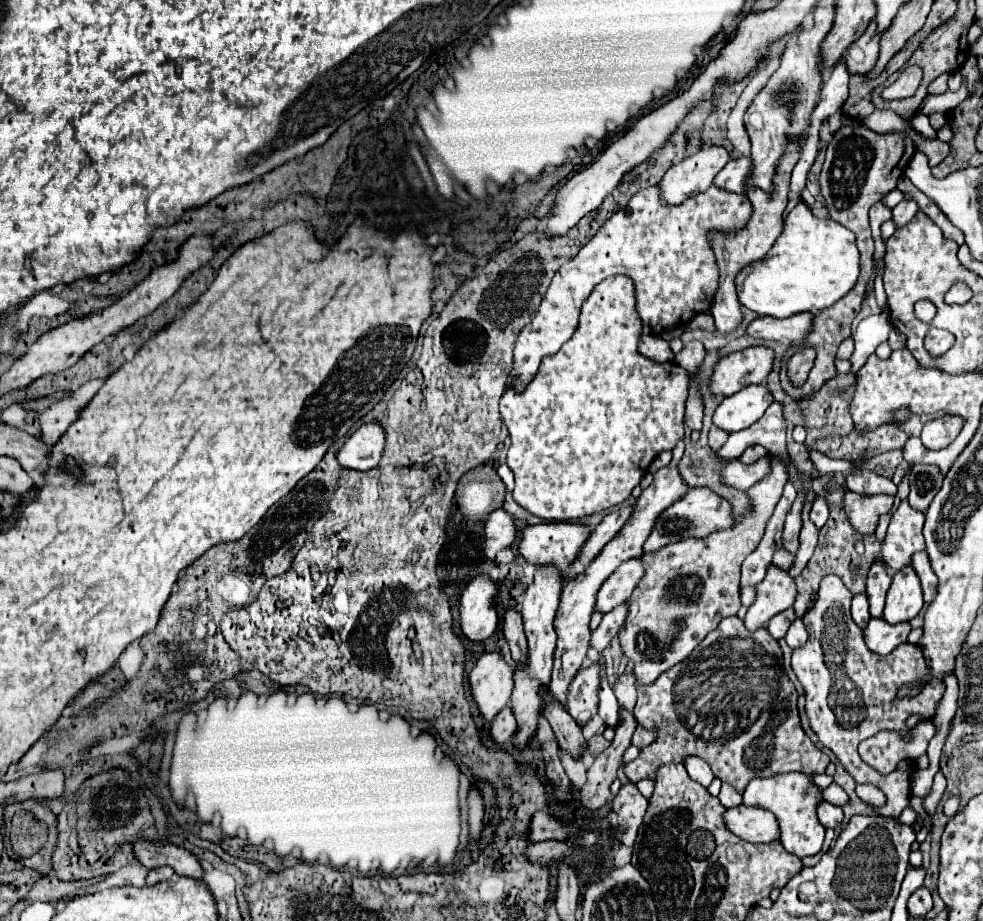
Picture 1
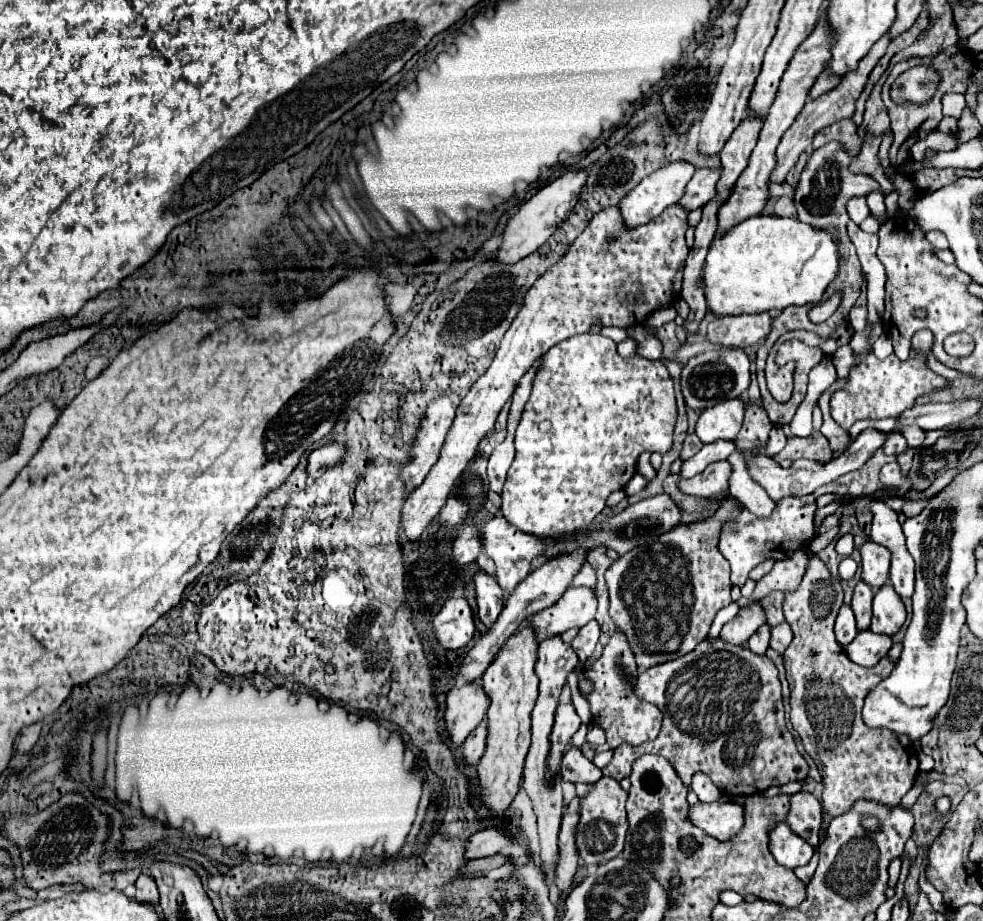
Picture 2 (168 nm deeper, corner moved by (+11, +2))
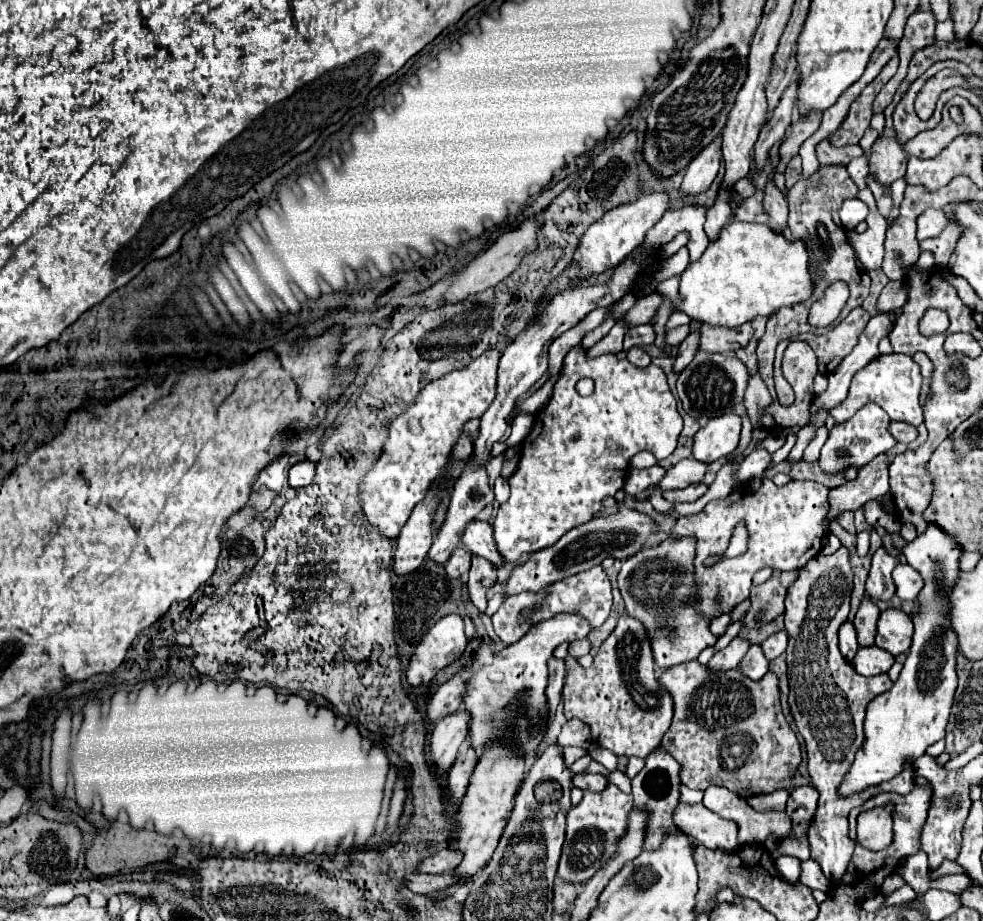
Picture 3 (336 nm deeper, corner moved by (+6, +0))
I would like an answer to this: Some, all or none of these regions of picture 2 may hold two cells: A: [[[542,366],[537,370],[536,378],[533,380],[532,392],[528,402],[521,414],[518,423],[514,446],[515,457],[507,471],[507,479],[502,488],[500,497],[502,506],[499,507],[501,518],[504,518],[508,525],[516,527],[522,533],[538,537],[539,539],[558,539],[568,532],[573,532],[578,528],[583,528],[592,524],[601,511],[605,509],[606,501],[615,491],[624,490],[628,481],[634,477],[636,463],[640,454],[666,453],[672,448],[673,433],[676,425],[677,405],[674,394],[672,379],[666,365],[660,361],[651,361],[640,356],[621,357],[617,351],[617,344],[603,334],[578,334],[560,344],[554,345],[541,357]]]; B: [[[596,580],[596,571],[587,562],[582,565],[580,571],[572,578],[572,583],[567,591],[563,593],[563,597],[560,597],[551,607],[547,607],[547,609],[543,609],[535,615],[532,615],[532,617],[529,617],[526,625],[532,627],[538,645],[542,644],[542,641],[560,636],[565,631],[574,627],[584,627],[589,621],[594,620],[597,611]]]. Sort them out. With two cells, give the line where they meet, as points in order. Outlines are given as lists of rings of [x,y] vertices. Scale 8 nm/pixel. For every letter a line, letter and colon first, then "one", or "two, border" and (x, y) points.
A: one
B: two, border (569, 587), (586, 587), (595, 594)

